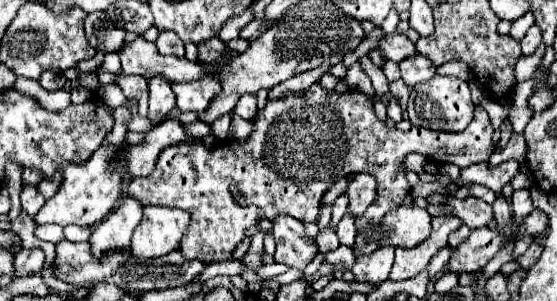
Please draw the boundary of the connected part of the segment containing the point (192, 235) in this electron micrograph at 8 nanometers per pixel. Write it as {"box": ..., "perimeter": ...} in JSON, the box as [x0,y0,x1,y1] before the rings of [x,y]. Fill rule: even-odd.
{"box":[126,84,492,262],"perimeter":[[[314,84],[310,86],[302,96],[284,96],[280,100],[268,102],[264,110],[260,110],[254,118],[256,130],[248,140],[224,140],[216,146],[208,148],[204,144],[176,144],[172,148],[166,148],[158,156],[158,164],[150,176],[144,178],[132,178],[126,186],[128,196],[140,200],[144,206],[168,206],[168,208],[184,208],[192,214],[192,224],[188,232],[184,234],[184,240],[180,242],[180,252],[186,258],[204,260],[210,262],[224,262],[232,260],[234,248],[240,244],[240,240],[246,236],[246,230],[256,224],[262,216],[276,218],[280,212],[290,214],[302,222],[316,222],[318,220],[318,208],[324,192],[340,178],[346,178],[354,172],[366,172],[372,174],[378,182],[376,200],[370,204],[368,212],[360,218],[356,218],[356,228],[366,230],[370,224],[380,224],[380,220],[394,208],[398,208],[408,194],[408,180],[404,170],[404,158],[410,152],[418,152],[424,158],[436,162],[436,164],[456,164],[460,168],[486,162],[492,150],[492,124],[488,120],[488,114],[482,108],[474,110],[474,120],[466,126],[464,132],[438,132],[428,128],[410,128],[408,132],[402,132],[398,128],[388,128],[384,122],[380,122],[374,114],[372,100],[366,98],[360,90],[348,90],[344,94],[328,92],[322,86]],[[236,186],[246,200],[246,206],[240,206],[230,192],[230,188]]]}

